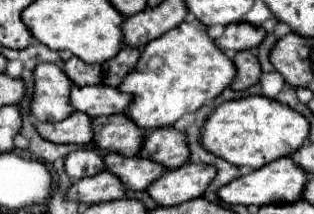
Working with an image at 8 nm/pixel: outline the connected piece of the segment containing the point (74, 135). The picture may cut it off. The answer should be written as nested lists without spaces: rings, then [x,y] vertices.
[[[72,113],[60,123],[36,123],[36,131],[42,139],[50,143],[76,143],[76,145],[88,145],[88,121],[90,117],[84,117],[84,113]]]

